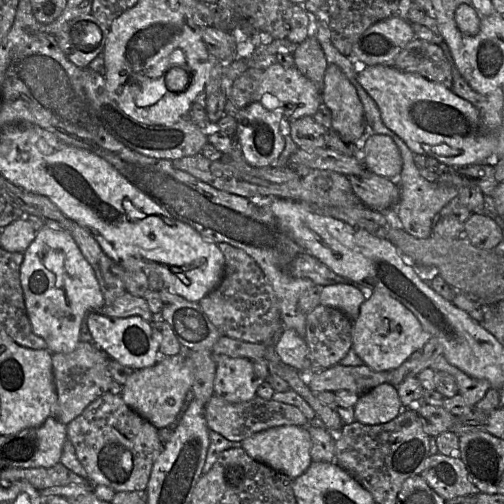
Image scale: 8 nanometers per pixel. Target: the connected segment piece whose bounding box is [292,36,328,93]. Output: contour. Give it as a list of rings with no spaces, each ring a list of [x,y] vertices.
[[[315,36],[307,37],[293,52],[294,64],[299,72],[312,81],[322,93],[328,63]]]

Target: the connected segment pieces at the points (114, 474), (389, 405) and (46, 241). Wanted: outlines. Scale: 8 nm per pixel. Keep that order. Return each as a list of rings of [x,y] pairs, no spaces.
[[[109,391],[91,402],[79,416],[67,424],[67,438],[73,444],[92,486],[105,485],[116,493],[147,489],[155,460],[164,448],[158,429],[132,410],[120,395],[113,395]]]
[[[384,383],[360,395],[353,408],[357,422],[377,425],[393,420],[404,407],[399,399],[397,388]]]
[[[44,225],[23,254],[20,281],[32,331],[46,342],[51,353],[70,353],[80,342],[84,315],[105,305],[94,271],[70,232],[58,227]]]

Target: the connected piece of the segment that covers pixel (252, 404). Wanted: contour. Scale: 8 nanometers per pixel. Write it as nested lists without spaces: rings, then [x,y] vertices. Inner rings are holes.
[[[214,394],[205,405],[204,415],[209,430],[219,433],[229,441],[242,442],[254,433],[274,427],[309,426],[309,421],[296,406],[259,396],[246,402],[230,403]]]

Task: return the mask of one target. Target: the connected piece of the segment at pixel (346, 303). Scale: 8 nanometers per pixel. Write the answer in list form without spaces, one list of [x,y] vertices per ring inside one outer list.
[[[353,284],[324,286],[320,295],[320,305],[339,309],[352,321],[358,317],[365,300],[364,294]]]

